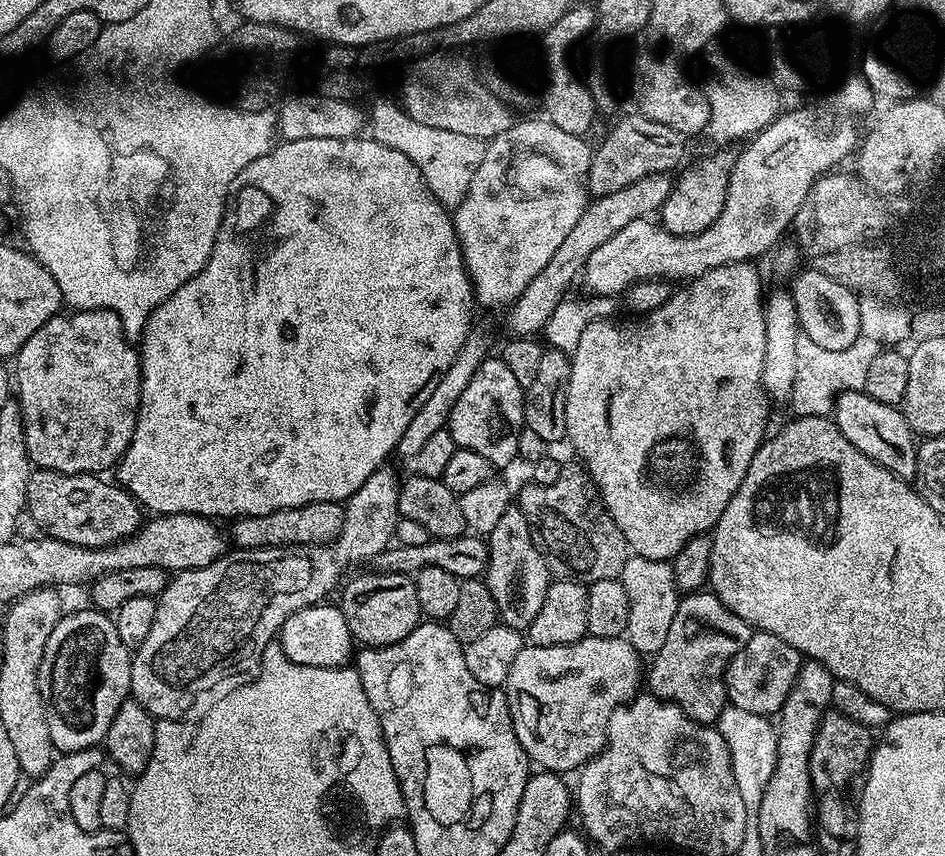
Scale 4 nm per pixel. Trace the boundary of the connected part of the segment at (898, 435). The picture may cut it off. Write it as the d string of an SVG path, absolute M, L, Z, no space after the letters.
M863 390L841 392L834 405L834 419L838 430L846 434L846 442L850 442L850 446L862 450L866 458L882 464L886 470L890 470L898 478L909 482L915 481L918 470L916 457L918 437L897 405L878 402Z

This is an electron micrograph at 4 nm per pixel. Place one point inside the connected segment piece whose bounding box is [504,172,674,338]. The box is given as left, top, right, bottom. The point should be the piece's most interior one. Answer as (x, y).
(602, 218)

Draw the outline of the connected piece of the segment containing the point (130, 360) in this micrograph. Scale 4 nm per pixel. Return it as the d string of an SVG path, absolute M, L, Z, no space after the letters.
M105 308L98 310L72 310L69 316L57 314L42 326L42 330L37 330L31 338L26 338L26 342L14 357L14 396L20 406L22 422L24 423L24 437L26 438L26 450L28 459L36 468L54 470L62 474L93 474L107 473L107 468L115 469L119 465L121 456L130 446L134 438L134 426L138 422L138 410L140 409L140 353L137 345L124 334L124 327L114 314Z

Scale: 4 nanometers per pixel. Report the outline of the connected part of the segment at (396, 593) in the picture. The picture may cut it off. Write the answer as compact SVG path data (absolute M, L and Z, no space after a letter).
M367 570L356 576L339 593L338 606L350 626L350 634L357 645L369 648L385 648L394 642L402 642L406 634L420 625L422 613L418 602L418 590L412 576L397 572Z

